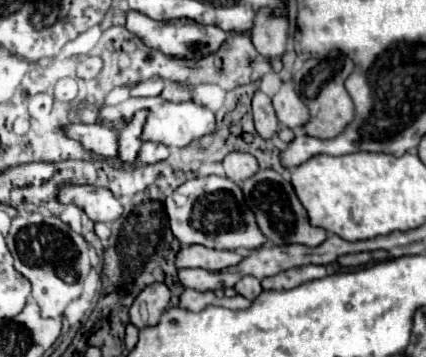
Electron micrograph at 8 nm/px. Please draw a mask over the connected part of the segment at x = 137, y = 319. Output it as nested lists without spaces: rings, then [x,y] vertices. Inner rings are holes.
[[[155,282],[155,284],[147,286],[135,298],[135,302],[131,306],[131,312],[129,312],[131,324],[135,324],[137,328],[159,324],[159,318],[165,312],[169,298],[171,298],[171,292],[163,282]]]

